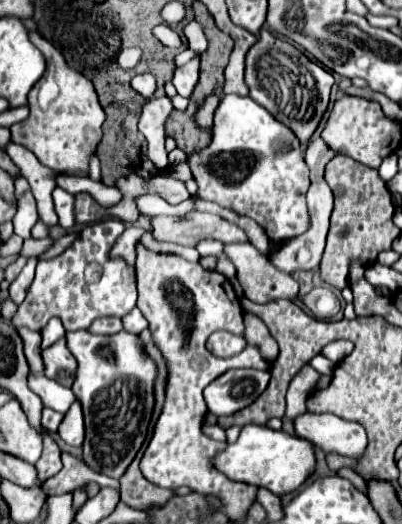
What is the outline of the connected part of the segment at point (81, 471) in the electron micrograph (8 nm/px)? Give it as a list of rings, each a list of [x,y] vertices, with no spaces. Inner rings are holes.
[[[63,451],[61,453],[61,459],[63,459],[63,469],[51,477],[41,489],[47,493],[47,495],[59,495],[59,493],[71,493],[79,487],[83,487],[85,483],[89,481],[95,481],[99,483],[99,487],[113,487],[113,489],[119,489],[119,481],[107,477],[107,475],[101,475],[93,469],[89,469],[81,459],[73,457],[71,453]]]

